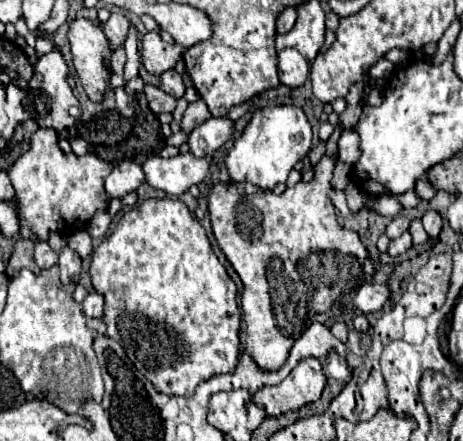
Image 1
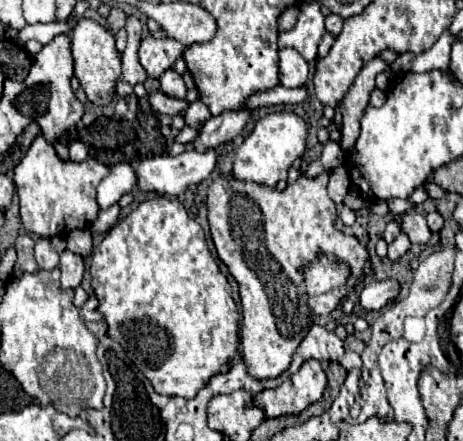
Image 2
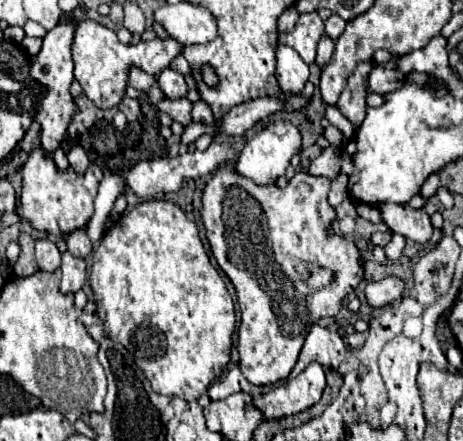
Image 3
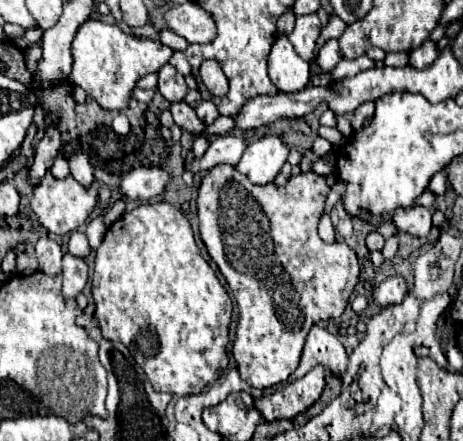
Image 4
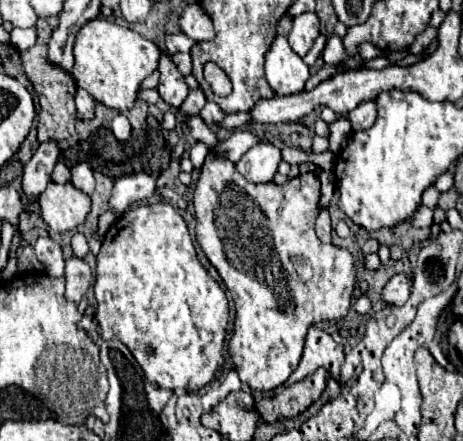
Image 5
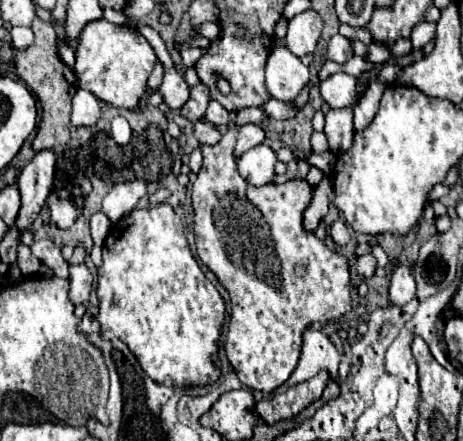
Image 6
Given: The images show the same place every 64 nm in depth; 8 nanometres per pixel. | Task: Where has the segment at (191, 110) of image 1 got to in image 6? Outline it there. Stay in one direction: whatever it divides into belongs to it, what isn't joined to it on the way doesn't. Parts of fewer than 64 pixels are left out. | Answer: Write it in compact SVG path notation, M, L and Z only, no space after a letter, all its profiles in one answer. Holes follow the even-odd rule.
M210 102L208 110L206 110L206 120L212 122L214 126L226 126L230 120L232 120L232 114L218 102Z

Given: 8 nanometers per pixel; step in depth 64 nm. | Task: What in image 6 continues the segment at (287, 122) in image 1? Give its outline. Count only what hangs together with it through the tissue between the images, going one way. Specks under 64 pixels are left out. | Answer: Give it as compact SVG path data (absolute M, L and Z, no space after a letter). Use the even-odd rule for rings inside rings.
M260 144L240 156L238 172L246 182L254 186L264 186L274 180L274 164L276 164L274 150L266 144Z

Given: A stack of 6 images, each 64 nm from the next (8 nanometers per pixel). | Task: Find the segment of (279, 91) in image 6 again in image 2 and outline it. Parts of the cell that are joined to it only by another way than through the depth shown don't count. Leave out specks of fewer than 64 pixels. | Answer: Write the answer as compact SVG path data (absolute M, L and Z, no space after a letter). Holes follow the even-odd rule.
M294 48L280 50L278 68L280 68L280 84L286 88L300 88L308 80L308 62Z

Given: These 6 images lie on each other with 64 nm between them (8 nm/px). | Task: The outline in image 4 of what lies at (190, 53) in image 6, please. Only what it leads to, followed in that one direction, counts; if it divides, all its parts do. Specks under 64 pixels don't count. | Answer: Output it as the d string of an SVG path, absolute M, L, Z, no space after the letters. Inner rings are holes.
M175 51L171 56L169 63L174 66L183 76L191 74L191 66L184 52Z

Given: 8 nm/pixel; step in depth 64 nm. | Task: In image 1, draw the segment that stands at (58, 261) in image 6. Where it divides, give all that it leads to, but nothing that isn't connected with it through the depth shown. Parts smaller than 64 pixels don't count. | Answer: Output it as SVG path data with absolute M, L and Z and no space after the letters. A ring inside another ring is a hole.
M38 240L36 250L34 250L34 260L40 268L52 268L58 264L58 254L48 246L48 242Z

